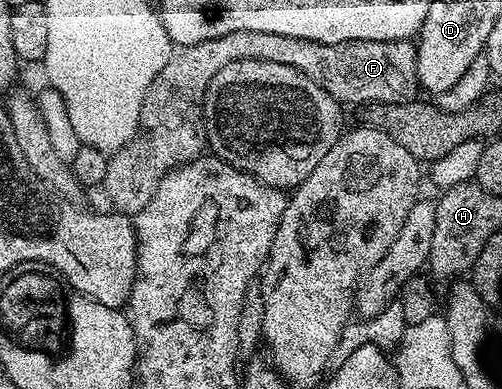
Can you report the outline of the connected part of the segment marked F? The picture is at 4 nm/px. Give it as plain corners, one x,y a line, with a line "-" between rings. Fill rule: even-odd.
232,32
223,38
213,38
207,42
199,42
174,51
173,57
155,74
155,82
147,90
141,107
141,126
133,141
109,156
107,178
103,185
105,196
116,211
126,214
141,212
151,202
159,182
173,168
189,164
199,159
206,151
205,134
205,95
207,86
223,66
236,60
262,60
263,62
281,62
283,66
291,66
307,78
311,78
331,98
342,106
355,104
362,106
369,103
411,103
418,99
415,87
417,74
416,63
405,64
406,45
401,42
384,40
352,40
338,44
319,44
303,38
287,38
281,34
259,34
258,32

